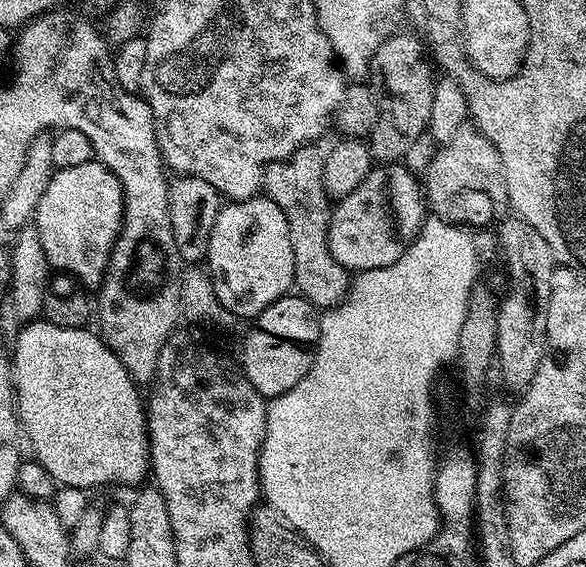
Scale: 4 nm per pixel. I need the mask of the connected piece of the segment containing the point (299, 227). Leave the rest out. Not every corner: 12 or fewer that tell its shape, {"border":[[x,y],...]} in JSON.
{"border":[[306,144],[265,167],[287,216],[293,281],[318,308],[349,293],[327,244],[325,154]]}

